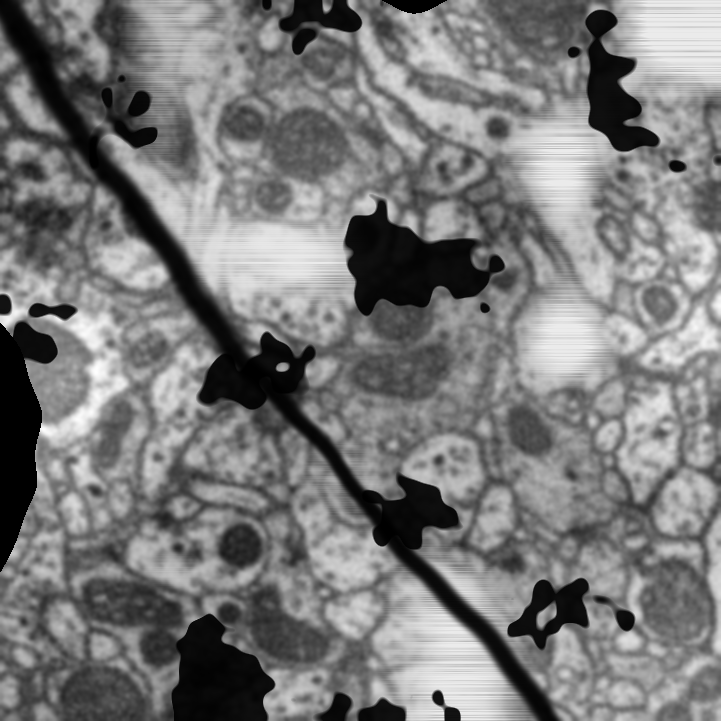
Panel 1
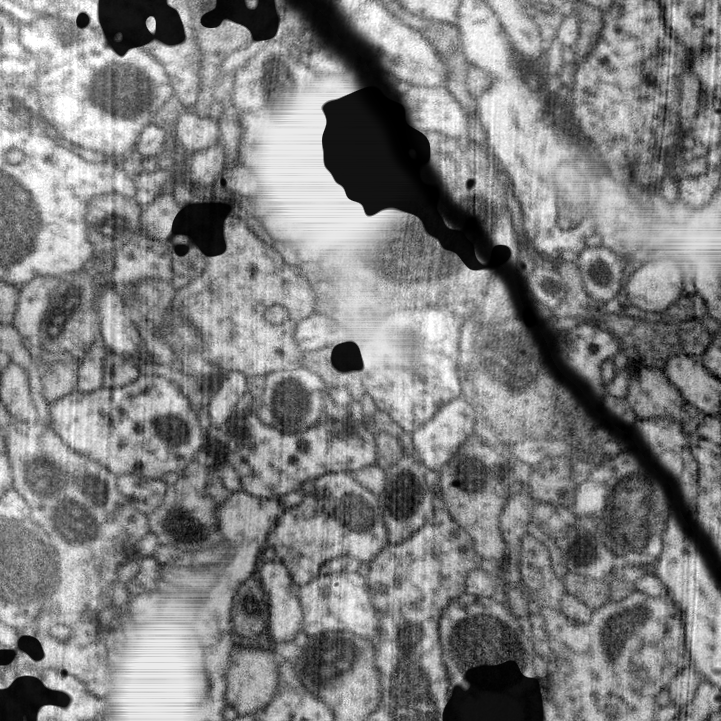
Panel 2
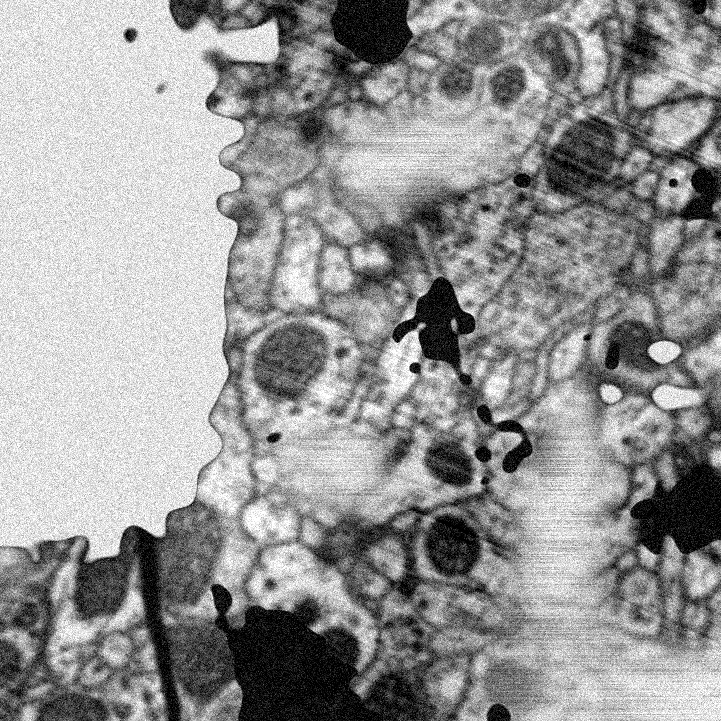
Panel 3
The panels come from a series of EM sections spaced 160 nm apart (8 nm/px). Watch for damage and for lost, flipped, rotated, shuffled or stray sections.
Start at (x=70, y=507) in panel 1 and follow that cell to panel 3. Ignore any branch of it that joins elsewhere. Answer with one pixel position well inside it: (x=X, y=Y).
(x=706, y=564)

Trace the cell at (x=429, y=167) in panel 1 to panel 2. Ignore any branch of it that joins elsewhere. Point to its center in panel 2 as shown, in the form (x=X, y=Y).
(x=428, y=109)

